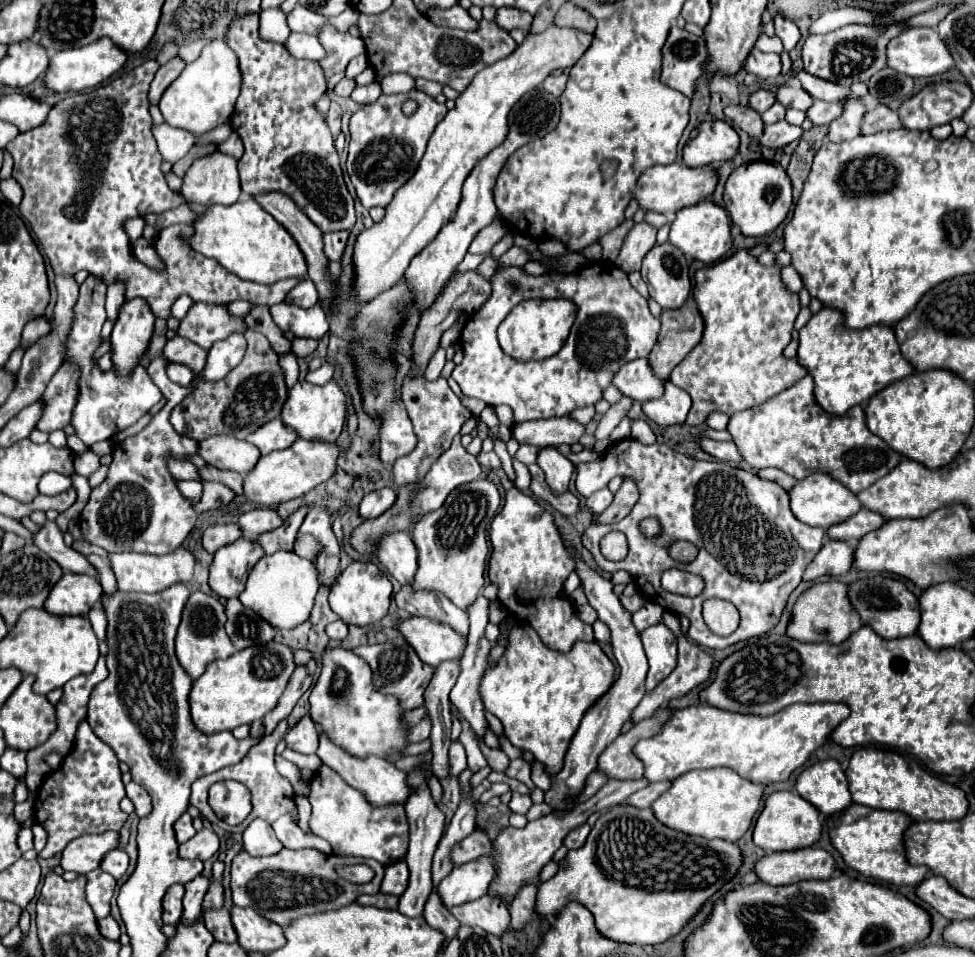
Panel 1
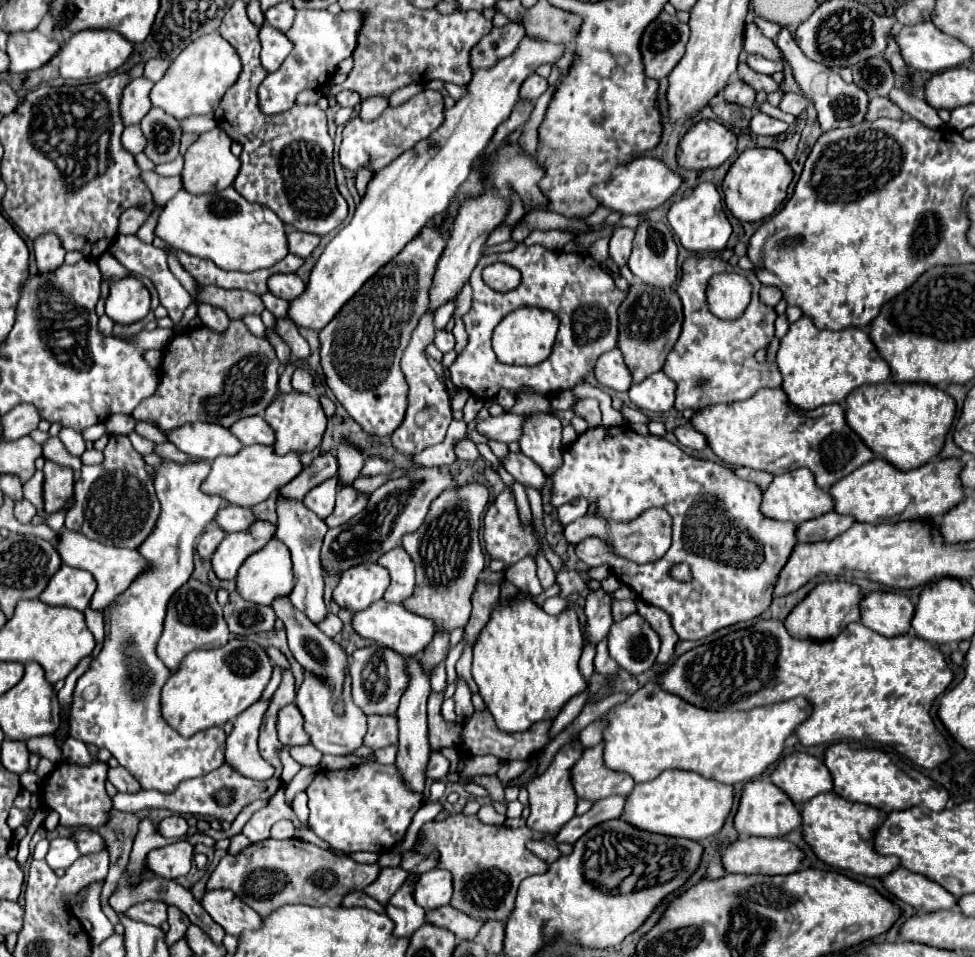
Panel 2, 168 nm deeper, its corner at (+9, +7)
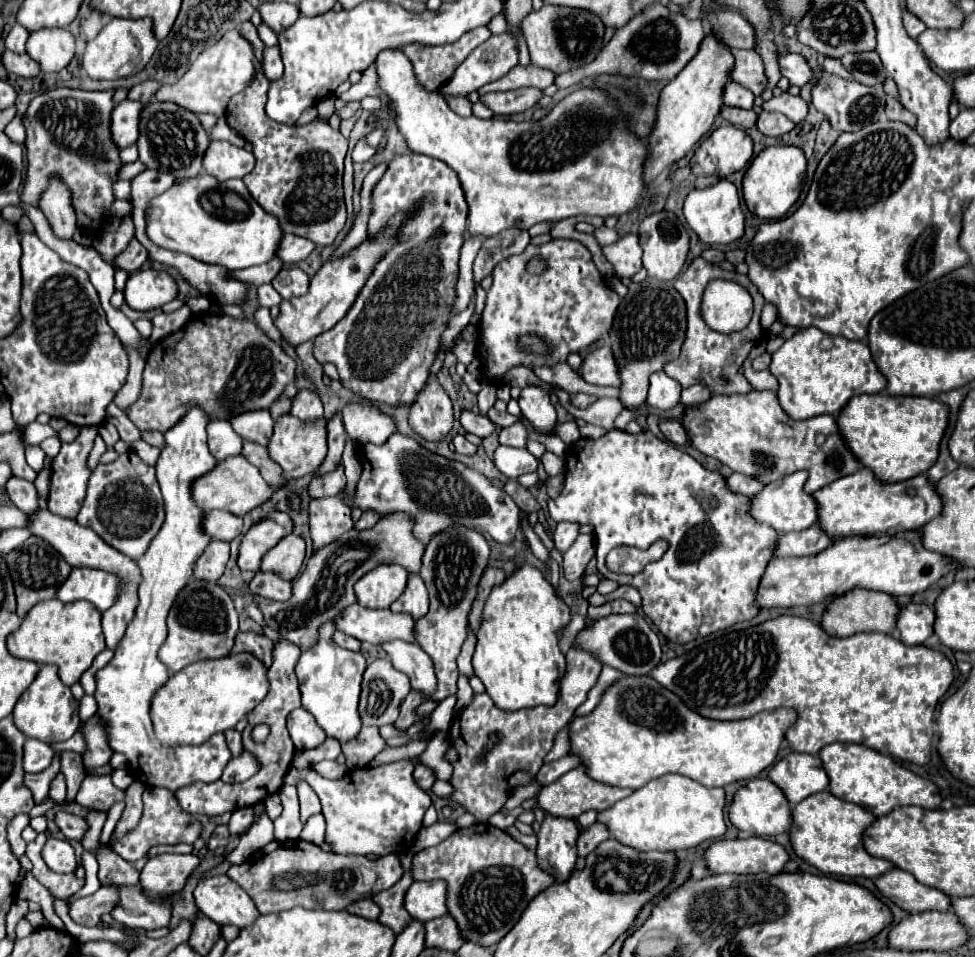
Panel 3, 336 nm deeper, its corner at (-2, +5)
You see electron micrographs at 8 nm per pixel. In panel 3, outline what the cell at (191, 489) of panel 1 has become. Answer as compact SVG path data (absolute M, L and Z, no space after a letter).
M143 440L135 441L131 444L131 449L139 455L140 459L148 465L154 466L160 455L160 449L153 447Z

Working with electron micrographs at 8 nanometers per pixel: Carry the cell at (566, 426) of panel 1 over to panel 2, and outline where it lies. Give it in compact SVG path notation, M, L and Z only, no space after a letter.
M502 413L498 417L488 417L488 419L478 419L476 421L476 431L486 435L488 439L512 443L518 441L522 435L522 415L512 415L512 413Z

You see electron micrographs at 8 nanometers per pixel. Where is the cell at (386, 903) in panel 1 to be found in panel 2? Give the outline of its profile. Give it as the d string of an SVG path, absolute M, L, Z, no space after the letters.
M352 891L352 893L348 893L344 897L342 905L344 907L368 907L368 909L372 909L376 913L384 913L384 907L378 901L374 901L372 897L368 897L364 891Z

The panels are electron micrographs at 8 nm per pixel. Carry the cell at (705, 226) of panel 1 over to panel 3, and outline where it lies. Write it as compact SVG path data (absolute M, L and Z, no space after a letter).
M719 179L707 189L693 189L683 205L683 215L687 225L697 233L699 241L705 245L729 245L743 237L743 213L739 205L737 189L731 181Z

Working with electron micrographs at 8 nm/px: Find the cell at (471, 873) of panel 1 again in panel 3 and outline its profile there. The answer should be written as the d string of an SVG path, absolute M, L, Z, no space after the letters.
M415 881L405 895L405 909L419 921L447 915L447 883Z

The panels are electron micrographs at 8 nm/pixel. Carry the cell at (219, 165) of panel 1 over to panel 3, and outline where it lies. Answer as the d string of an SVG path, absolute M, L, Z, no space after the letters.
M211 141L205 157L203 157L203 169L213 175L219 181L227 179L243 179L247 173L251 173L255 167L253 153L235 147L227 141Z

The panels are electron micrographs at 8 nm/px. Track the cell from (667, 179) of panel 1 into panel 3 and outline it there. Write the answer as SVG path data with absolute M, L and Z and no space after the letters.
M385 49L375 59L379 71L379 85L393 99L393 109L397 111L395 125L399 133L407 139L413 153L421 153L447 163L461 181L465 199L469 203L469 227L471 235L493 237L499 231L517 227L529 229L543 221L561 221L575 215L625 215L639 209L645 199L653 201L651 191L645 187L645 161L647 147L635 135L625 129L627 115L619 111L613 101L595 89L579 89L567 95L561 103L553 107L541 121L505 121L505 119L461 119L455 115L445 99L437 93L425 91L417 85L411 61L399 49Z

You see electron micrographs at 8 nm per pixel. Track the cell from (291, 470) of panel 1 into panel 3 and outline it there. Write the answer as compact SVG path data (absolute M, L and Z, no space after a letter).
M235 455L231 459L219 461L219 467L215 467L215 471L211 471L211 475L203 475L203 479L195 481L195 487L193 487L195 503L199 503L199 507L203 507L205 511L223 509L223 511L231 511L233 515L239 515L239 517L243 517L251 509L269 501L271 495L273 495L273 489L269 485L265 485L265 479L261 477L259 469L253 463L249 463L247 459L243 459L243 455Z

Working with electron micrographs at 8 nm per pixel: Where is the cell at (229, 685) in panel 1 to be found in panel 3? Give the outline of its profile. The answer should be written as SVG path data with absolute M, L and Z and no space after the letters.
M235 653L223 659L201 659L171 675L155 693L151 719L163 743L201 745L211 735L235 727L241 717L251 713L267 697L267 693L267 669L255 655Z

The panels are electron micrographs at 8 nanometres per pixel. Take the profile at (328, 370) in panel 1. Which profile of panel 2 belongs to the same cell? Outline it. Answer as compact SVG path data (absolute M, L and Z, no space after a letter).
M296 369L294 375L292 375L292 387L298 393L310 393L312 387L314 387L314 379L306 369Z

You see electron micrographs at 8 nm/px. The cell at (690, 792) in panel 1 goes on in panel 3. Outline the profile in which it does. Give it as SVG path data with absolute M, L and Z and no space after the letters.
M663 775L633 791L633 795L615 803L611 809L599 813L597 821L605 823L615 839L639 851L681 851L697 847L705 839L721 837L727 831L723 811L723 789L707 789L683 775Z

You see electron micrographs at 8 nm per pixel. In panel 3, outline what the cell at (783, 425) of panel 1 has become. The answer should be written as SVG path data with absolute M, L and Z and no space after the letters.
M751 391L735 397L715 395L707 403L687 409L683 427L687 429L695 449L719 459L723 465L731 467L731 471L759 477L763 483L805 469L809 471L805 491L815 493L821 487L861 469L859 459L851 455L833 415L791 421L773 391Z

